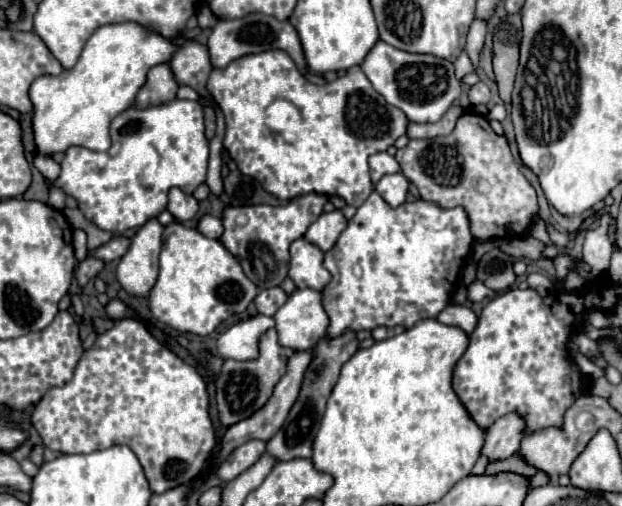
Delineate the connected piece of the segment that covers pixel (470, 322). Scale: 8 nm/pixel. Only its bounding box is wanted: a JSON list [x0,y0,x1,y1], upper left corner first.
[437,303,477,333]

